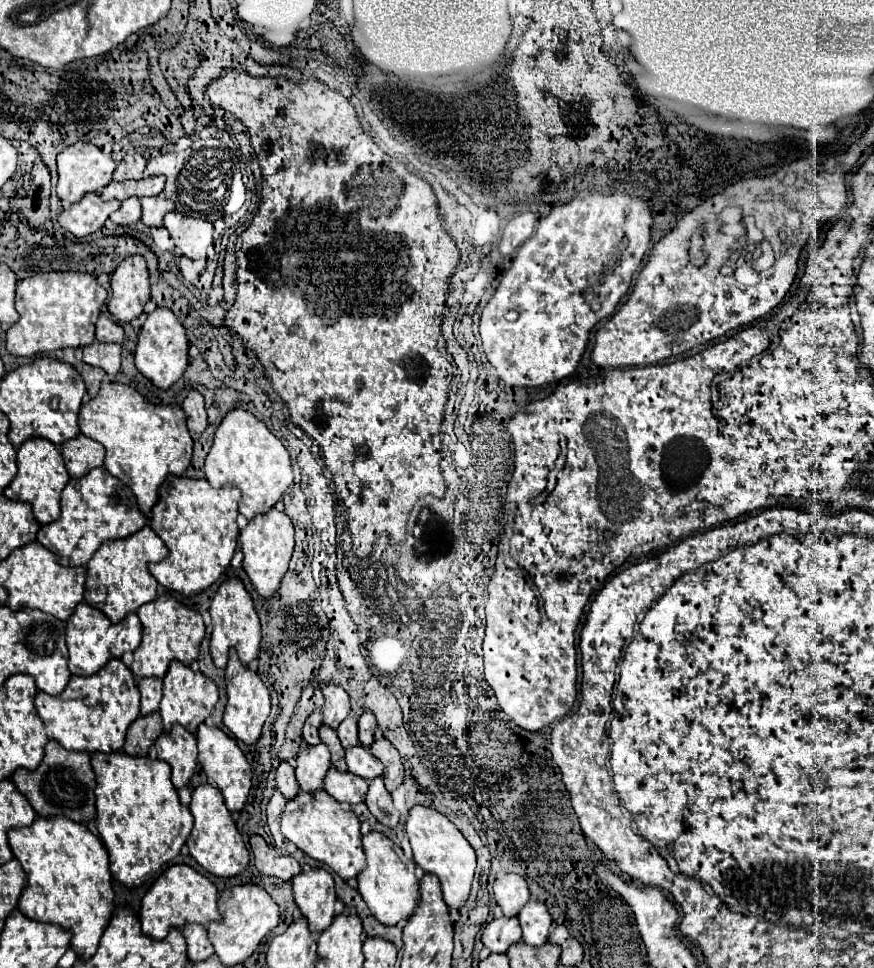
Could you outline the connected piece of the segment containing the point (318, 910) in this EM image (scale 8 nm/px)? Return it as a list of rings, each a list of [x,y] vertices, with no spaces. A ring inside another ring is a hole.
[[[326,870],[300,872],[292,878],[292,894],[298,910],[308,920],[312,934],[322,932],[334,918],[334,880]]]

